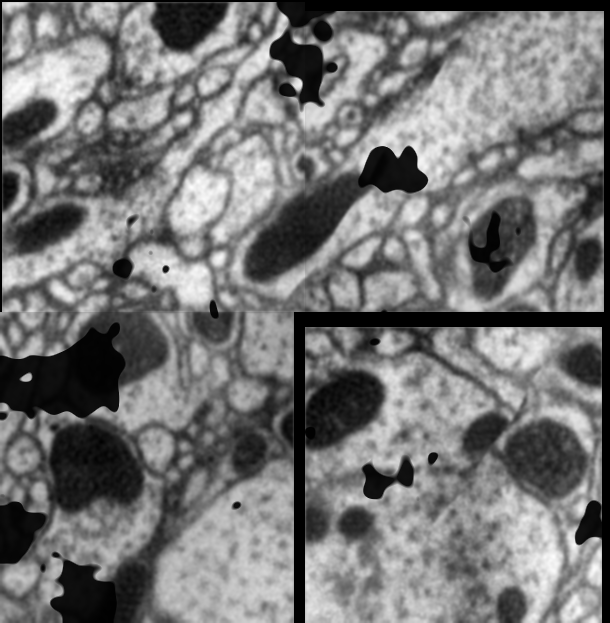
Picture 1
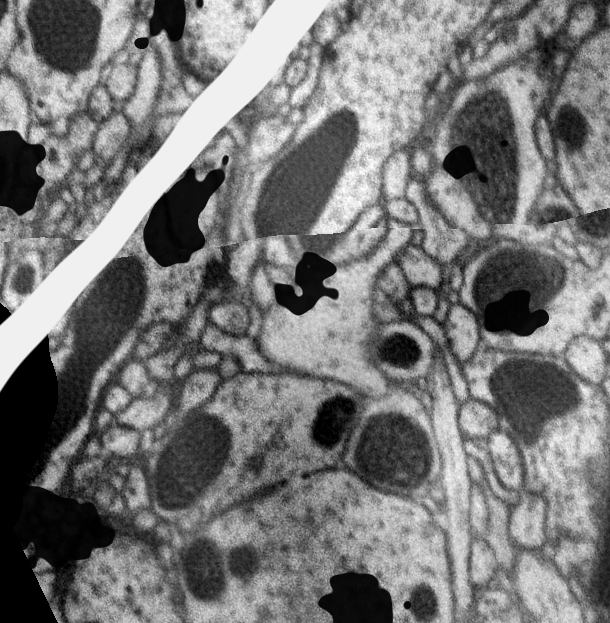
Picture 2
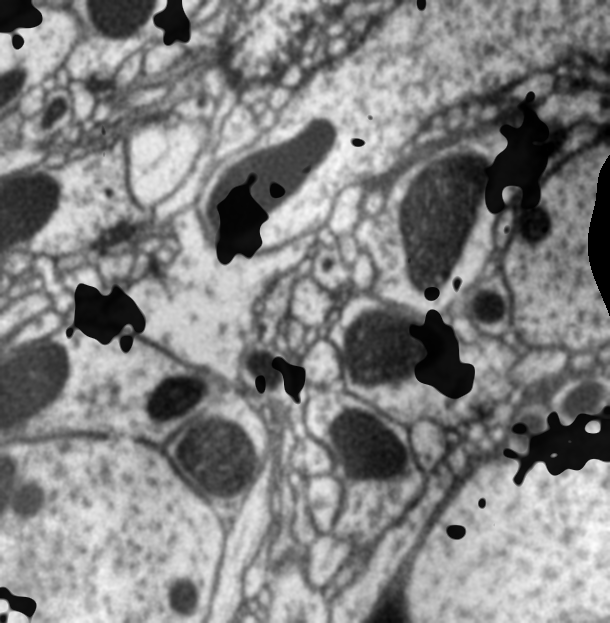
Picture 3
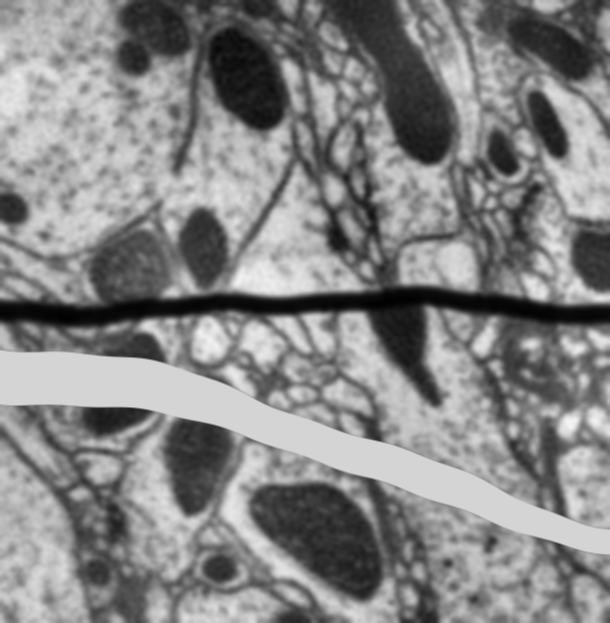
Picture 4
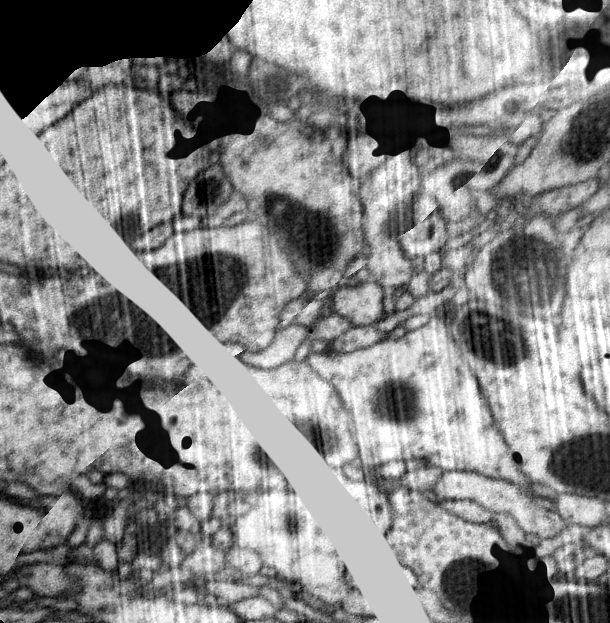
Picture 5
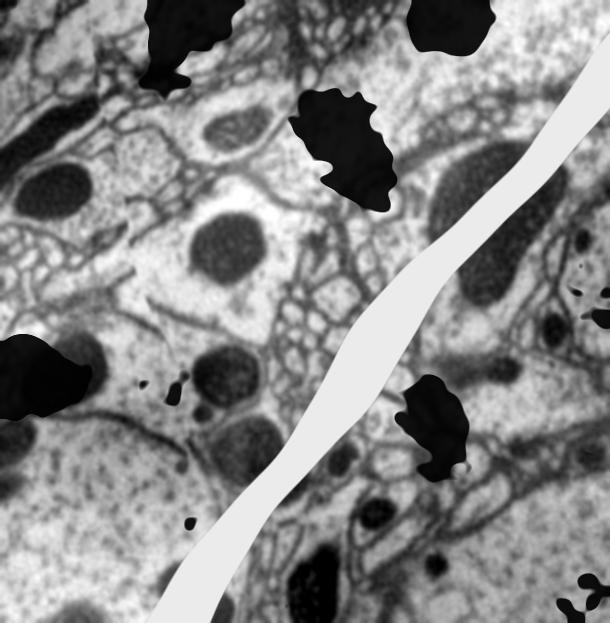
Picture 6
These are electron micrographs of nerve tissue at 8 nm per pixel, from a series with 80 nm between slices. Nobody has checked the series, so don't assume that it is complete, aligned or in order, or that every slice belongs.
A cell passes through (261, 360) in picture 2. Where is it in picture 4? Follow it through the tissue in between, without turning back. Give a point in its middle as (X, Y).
(339, 149)

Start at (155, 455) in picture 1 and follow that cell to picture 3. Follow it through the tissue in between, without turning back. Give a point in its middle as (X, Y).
(428, 442)

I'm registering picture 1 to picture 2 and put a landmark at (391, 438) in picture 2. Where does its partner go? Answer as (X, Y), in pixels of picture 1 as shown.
(554, 447)

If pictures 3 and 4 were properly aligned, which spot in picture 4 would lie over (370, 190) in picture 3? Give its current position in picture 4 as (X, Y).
(366, 430)

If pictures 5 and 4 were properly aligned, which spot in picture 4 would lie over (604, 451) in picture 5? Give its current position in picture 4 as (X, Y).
(231, 87)

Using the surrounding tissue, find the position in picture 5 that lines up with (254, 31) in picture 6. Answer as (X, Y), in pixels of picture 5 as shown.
(209, 594)

